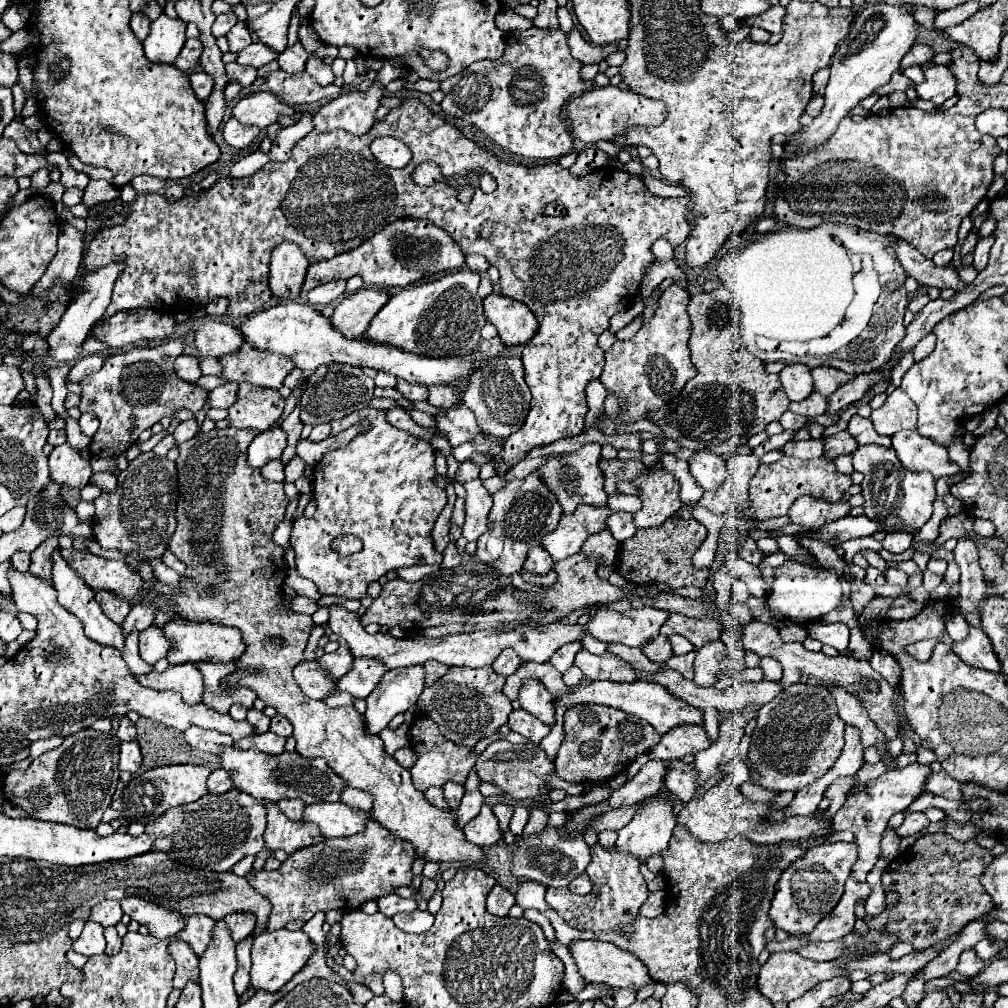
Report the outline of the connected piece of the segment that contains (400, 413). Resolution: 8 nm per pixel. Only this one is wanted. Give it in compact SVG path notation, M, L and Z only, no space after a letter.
M390 408L390 410L386 410L386 418L388 418L388 422L394 424L396 428L400 428L400 430L404 430L404 432L410 432L412 436L416 436L416 438L420 438L420 440L430 440L430 438L432 438L434 428L422 428L422 426L418 426L418 424L410 418L410 414L408 414L406 410L402 410L402 408Z

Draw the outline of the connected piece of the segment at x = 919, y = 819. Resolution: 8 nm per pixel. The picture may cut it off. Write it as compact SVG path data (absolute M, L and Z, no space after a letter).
M912 812L912 814L906 814L906 818L904 818L902 826L896 830L896 834L902 836L902 838L904 838L904 836L912 836L912 834L924 830L926 826L928 826L926 816L924 816L922 812Z

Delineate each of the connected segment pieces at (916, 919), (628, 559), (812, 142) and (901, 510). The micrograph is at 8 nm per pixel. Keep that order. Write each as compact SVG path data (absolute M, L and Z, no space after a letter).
M944 832L926 834L914 846L900 852L882 874L882 888L894 892L898 902L876 916L866 914L864 922L868 928L896 932L900 942L910 942L914 950L930 948L938 940L960 932L966 924L982 920L994 910L990 896L980 884L984 866L990 862L990 850L978 846L974 840L962 844Z
M670 516L664 524L656 528L640 528L636 536L620 544L620 556L616 560L616 572L624 576L632 584L650 586L656 582L664 582L670 588L682 588L682 586L698 586L704 588L710 568L694 568L692 556L700 548L700 544L706 538L706 528L696 522L694 518L684 520L678 516Z
M878 2L860 10L856 20L852 22L852 32L846 36L846 40L832 56L830 64L832 74L824 90L826 104L820 116L814 118L810 126L796 132L790 138L790 142L794 142L804 152L828 140L828 136L832 136L832 130L836 130L836 124L840 124L840 120L848 114L848 110L856 108L862 98L870 96L876 88L884 86L890 80L890 76L900 68L900 62L906 56L906 52L914 46L916 36L918 36L918 22L914 20L910 4L888 6L886 2Z
M868 444L868 446L860 446L854 454L854 470L864 474L862 480L862 496L864 496L864 516L882 524L882 532L900 532L900 526L904 526L902 530L906 530L908 534L916 536L920 532L920 528L932 518L932 502L936 498L936 490L934 490L934 480L932 476L928 476L926 472L914 474L908 472L900 460L896 458L896 452L892 448L880 448L876 444Z

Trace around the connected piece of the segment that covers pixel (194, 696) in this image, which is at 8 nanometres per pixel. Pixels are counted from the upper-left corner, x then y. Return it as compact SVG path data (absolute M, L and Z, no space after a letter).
M180 664L180 666L168 666L164 672L152 670L146 676L136 676L136 680L154 690L174 690L184 696L190 704L198 704L202 696L202 676L194 664Z

